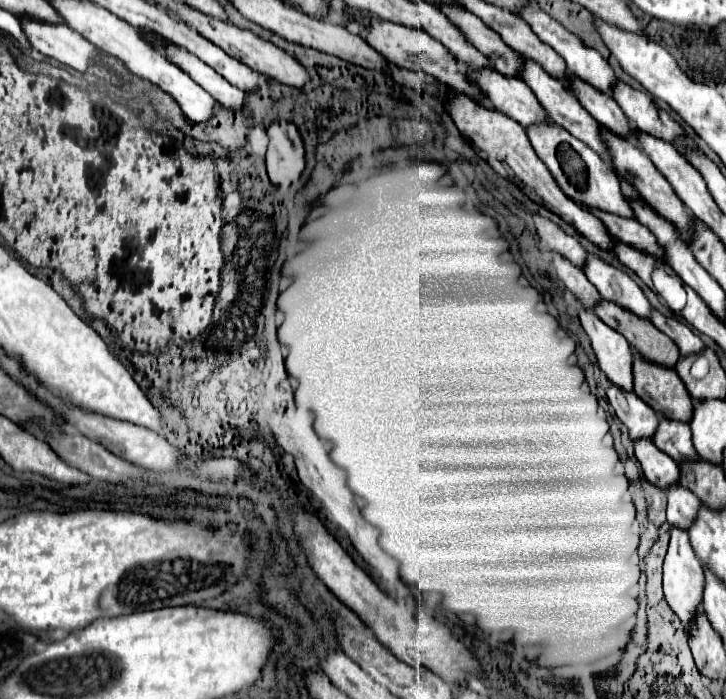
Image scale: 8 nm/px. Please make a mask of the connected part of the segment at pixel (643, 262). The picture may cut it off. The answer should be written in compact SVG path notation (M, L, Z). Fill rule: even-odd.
M619 245L615 247L615 253L617 253L617 259L631 271L635 271L639 275L639 279L653 289L653 283L651 283L651 273L653 269L657 267L657 261L653 261L651 257L635 251L635 249L629 249L629 245Z

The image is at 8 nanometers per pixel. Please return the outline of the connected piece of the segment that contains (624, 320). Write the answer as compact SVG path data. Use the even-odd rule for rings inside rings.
M601 301L597 317L601 317L605 325L619 331L645 361L675 369L679 361L677 345L673 345L665 333L655 329L651 321L641 321L641 317L633 317L633 313L625 313L625 309L617 309L617 305L609 305L607 301Z

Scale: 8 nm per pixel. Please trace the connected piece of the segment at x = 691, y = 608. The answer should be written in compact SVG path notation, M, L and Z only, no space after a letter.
M671 529L671 543L669 543L669 551L663 565L663 591L665 591L665 599L669 607L673 609L673 613L677 613L687 637L689 637L689 631L693 629L695 615L703 609L703 599L701 599L703 589L705 589L705 575L703 575L701 563L697 561L689 545L689 533Z

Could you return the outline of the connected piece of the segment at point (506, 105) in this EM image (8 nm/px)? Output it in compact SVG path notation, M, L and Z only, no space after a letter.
M467 69L473 83L481 87L491 105L503 115L515 119L521 127L531 127L549 121L543 105L537 101L535 93L525 85L525 81L515 77L505 77L497 71L493 73L473 73Z

